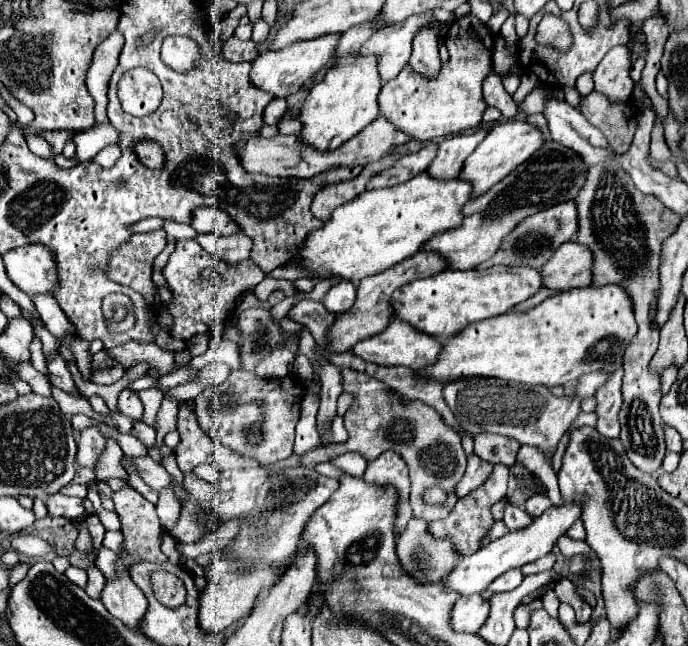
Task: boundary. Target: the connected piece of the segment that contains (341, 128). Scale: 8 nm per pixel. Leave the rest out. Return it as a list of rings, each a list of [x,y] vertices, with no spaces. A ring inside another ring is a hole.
[[[345,55],[337,61],[335,67],[331,67],[317,85],[309,91],[299,121],[303,123],[303,129],[299,133],[301,141],[307,143],[311,149],[317,151],[333,151],[341,147],[345,141],[355,137],[361,129],[365,129],[377,115],[377,95],[381,89],[381,79],[377,73],[377,57],[357,57],[357,55]]]

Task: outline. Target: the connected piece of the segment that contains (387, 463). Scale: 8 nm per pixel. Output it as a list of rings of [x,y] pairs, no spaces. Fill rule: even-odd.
[[[385,451],[379,459],[367,465],[365,481],[377,487],[393,487],[397,491],[397,517],[395,517],[395,535],[399,537],[409,523],[411,507],[409,507],[409,473],[405,461],[393,451]]]

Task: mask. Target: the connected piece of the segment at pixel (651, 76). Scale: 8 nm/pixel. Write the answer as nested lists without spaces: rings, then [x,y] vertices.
[[[651,17],[647,21],[643,21],[643,29],[645,29],[645,37],[647,37],[647,55],[645,55],[645,69],[643,69],[643,77],[641,77],[641,87],[643,91],[649,95],[649,99],[653,101],[655,111],[659,113],[661,119],[665,119],[667,115],[667,99],[661,97],[655,89],[655,75],[661,69],[661,55],[664,52],[665,41],[669,36],[667,25],[661,17]]]

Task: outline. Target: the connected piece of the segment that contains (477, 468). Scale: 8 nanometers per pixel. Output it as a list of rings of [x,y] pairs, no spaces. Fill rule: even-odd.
[[[471,455],[463,479],[455,485],[455,495],[457,495],[459,499],[465,497],[465,495],[469,495],[469,491],[473,491],[475,487],[483,485],[485,479],[489,479],[492,470],[492,465],[485,463],[485,461],[481,461],[477,455]]]

